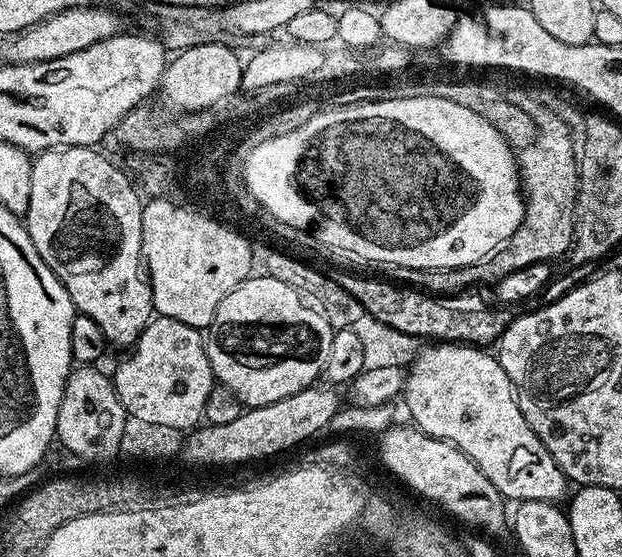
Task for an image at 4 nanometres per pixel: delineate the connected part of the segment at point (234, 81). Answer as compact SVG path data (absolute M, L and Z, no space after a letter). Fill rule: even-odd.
M202 42L185 52L176 53L166 63L159 92L165 95L166 102L173 107L171 109L178 113L203 111L219 100L226 100L241 88L242 67L242 57L237 57L227 45Z

